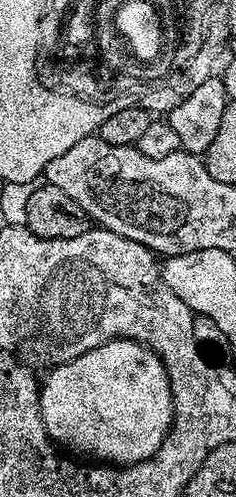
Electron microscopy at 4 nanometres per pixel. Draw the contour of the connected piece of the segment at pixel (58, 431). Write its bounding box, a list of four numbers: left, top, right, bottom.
[39,338,175,466]

